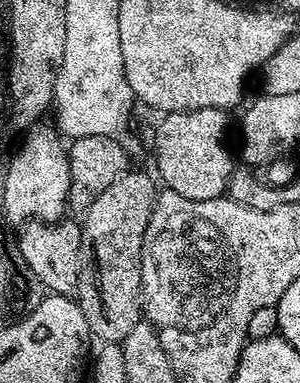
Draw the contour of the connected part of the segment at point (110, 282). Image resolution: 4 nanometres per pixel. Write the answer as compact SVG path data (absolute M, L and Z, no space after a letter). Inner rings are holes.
M134 170L124 172L121 178L117 178L117 182L113 182L113 186L109 186L109 190L105 190L105 194L97 198L97 202L93 202L91 209L82 217L83 239L89 245L90 255L91 252L95 255L95 276L90 270L79 273L77 303L85 314L85 322L96 341L99 339L99 342L122 342L129 334L129 330L133 330L133 326L141 323L141 317L144 315L141 258L145 230L155 209L157 195L156 181L152 180L143 172Z

